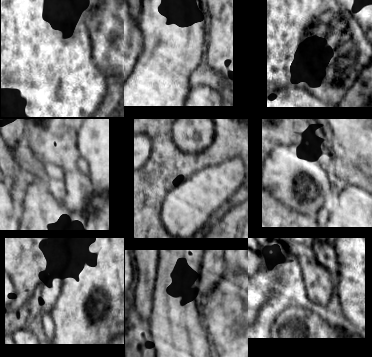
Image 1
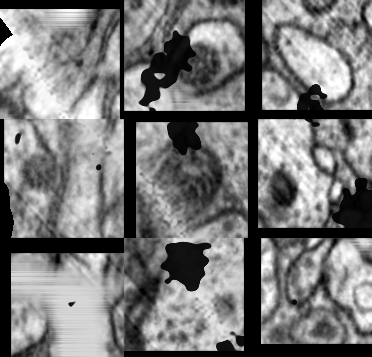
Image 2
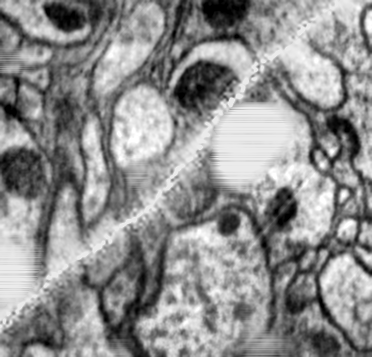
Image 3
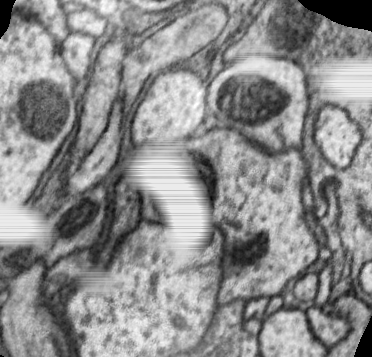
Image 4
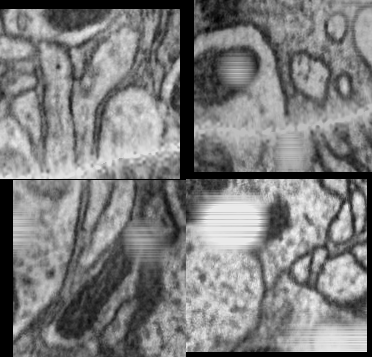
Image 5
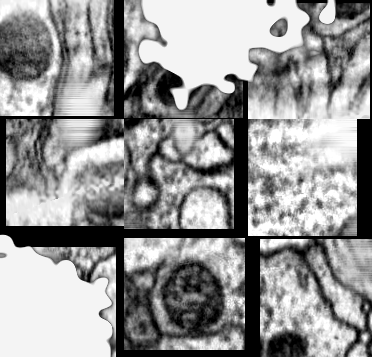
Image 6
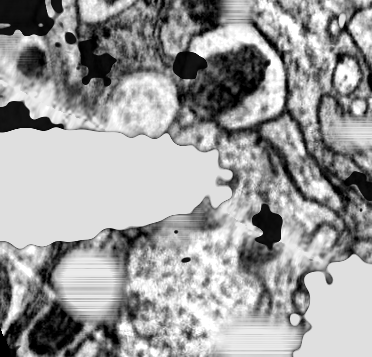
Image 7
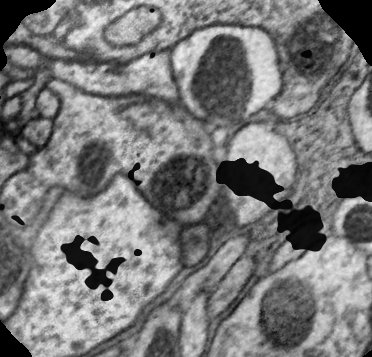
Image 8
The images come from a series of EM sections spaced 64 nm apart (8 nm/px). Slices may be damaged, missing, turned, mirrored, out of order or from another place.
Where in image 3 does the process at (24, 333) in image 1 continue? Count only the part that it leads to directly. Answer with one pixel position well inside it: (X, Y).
(348, 227)

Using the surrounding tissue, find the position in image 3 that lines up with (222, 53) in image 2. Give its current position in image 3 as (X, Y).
(226, 76)

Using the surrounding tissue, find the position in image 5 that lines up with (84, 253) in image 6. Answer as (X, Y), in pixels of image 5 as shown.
(348, 0)

